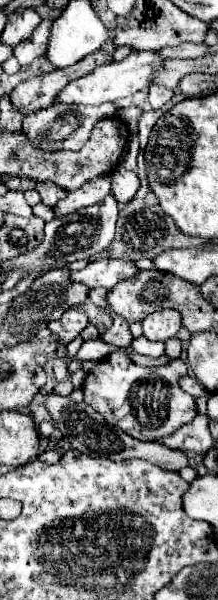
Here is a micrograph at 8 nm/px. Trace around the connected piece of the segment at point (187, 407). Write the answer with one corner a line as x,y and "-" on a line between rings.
114,351
108,357
104,357
84,379
82,391
84,391
84,403
96,409
110,425
116,425
124,433
142,439
142,441
154,441
156,437
166,437
174,433
178,427
190,423
196,417
196,401
192,395
180,389
180,379
188,373
188,365
182,359
176,359
164,367
142,367
136,365
128,353

